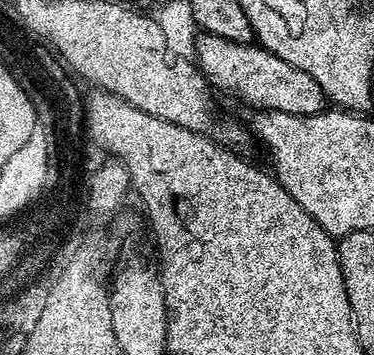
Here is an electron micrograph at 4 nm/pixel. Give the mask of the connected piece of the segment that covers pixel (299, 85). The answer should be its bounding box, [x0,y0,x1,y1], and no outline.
[194,33,327,115]

